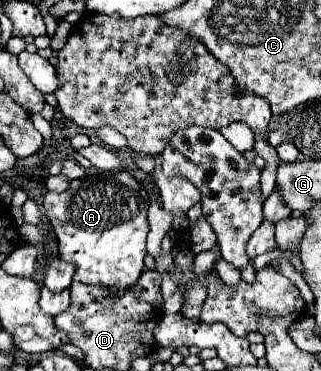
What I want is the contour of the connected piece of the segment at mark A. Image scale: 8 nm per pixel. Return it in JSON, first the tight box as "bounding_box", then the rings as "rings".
{"bounding_box":[42,170,150,294],"rings":[[[116,170],[116,172],[88,172],[84,178],[78,178],[78,180],[72,180],[68,190],[58,194],[58,192],[48,192],[44,196],[44,202],[42,202],[44,210],[46,210],[46,218],[50,220],[54,232],[56,232],[56,238],[58,238],[58,252],[60,252],[60,258],[68,260],[68,262],[74,262],[76,264],[76,274],[74,274],[74,280],[76,282],[82,282],[82,284],[102,284],[102,286],[116,286],[118,288],[118,294],[122,294],[126,288],[130,288],[138,276],[144,272],[144,256],[146,256],[146,234],[148,234],[148,220],[146,220],[146,212],[148,212],[148,206],[150,206],[150,194],[144,190],[142,182],[126,172],[126,170]]]}

